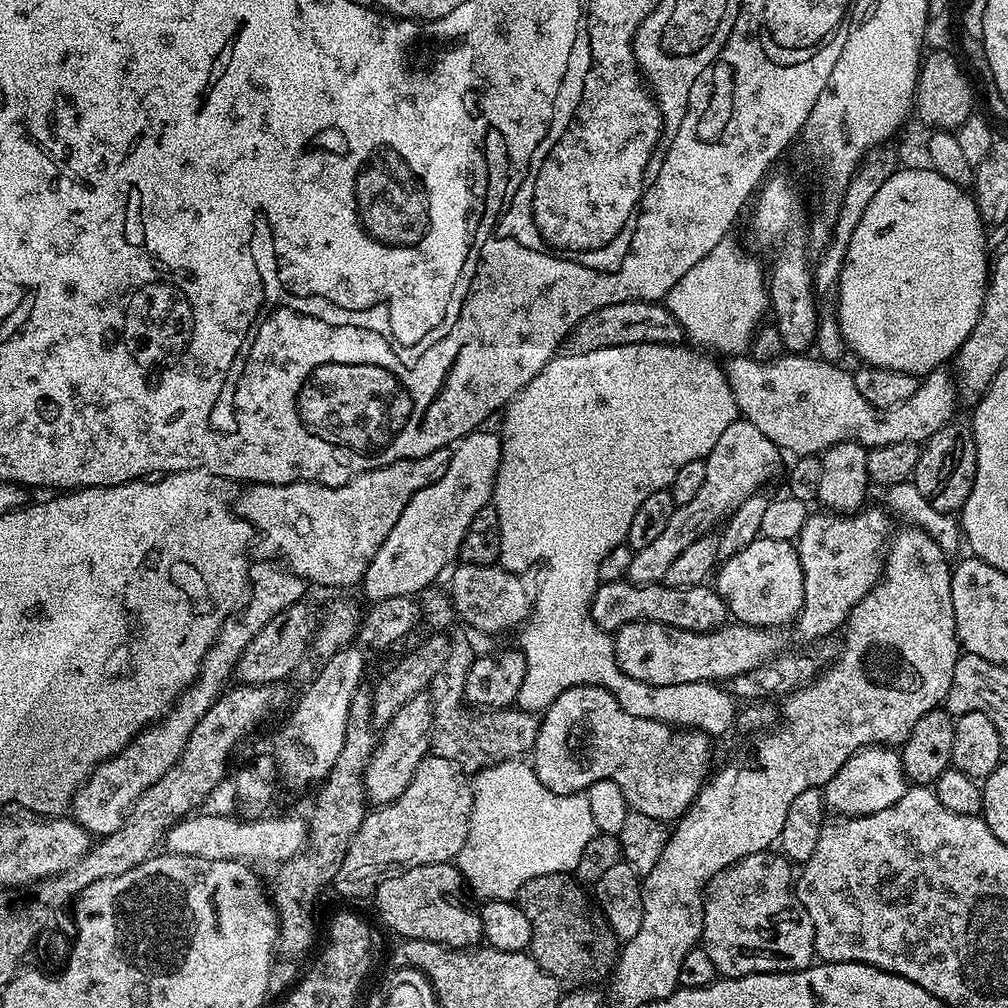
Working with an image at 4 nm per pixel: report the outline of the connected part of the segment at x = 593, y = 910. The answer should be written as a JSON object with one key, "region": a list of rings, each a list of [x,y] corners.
{"region":[[[567,872],[558,874],[542,874],[538,878],[530,878],[530,882],[521,884],[520,891],[514,900],[520,909],[530,918],[532,931],[532,947],[530,954],[565,989],[587,989],[596,986],[599,980],[607,981],[613,968],[616,967],[618,955],[618,939],[607,919],[600,911],[600,907],[591,895],[586,893],[585,885],[576,879],[575,875]]]}

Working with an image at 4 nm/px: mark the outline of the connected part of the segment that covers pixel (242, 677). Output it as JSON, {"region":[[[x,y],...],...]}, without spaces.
{"region":[[[301,602],[282,610],[262,630],[258,632],[254,642],[246,646],[242,658],[236,664],[234,673],[235,679],[241,684],[275,684],[279,685],[310,652],[310,645],[318,631],[318,612],[308,605],[308,602]]]}

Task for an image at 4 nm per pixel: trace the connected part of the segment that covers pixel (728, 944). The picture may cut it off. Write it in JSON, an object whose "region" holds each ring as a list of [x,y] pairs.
{"region":[[[772,850],[759,852],[719,872],[704,892],[704,929],[700,938],[706,954],[710,954],[710,962],[714,962],[717,973],[724,978],[811,968],[816,956],[814,922],[810,922],[810,914],[806,914],[796,897],[794,868],[788,857]]]}

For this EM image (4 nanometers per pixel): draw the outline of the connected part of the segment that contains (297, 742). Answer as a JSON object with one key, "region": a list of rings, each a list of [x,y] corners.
{"region":[[[356,646],[338,650],[334,658],[323,661],[319,667],[316,681],[305,690],[292,717],[276,738],[274,755],[279,775],[283,783],[285,780],[292,788],[304,788],[307,784],[316,786],[328,777],[334,762],[338,762],[338,754],[342,754],[350,702],[365,683],[364,656]]]}

